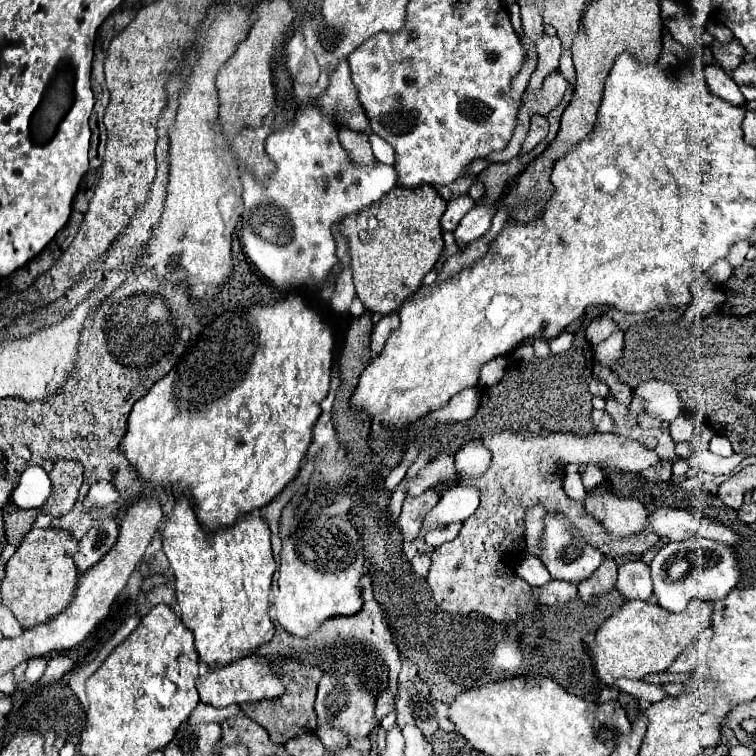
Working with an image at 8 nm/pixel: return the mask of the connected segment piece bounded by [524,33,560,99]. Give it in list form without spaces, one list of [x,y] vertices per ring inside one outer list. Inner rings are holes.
[[[542,33],[536,39],[536,53],[538,53],[538,67],[536,67],[528,82],[528,86],[524,92],[525,99],[531,99],[535,96],[537,89],[542,87],[545,77],[558,69],[560,39],[556,35]]]

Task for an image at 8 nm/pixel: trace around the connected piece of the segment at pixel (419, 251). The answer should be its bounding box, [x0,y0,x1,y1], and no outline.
[340,185,446,317]

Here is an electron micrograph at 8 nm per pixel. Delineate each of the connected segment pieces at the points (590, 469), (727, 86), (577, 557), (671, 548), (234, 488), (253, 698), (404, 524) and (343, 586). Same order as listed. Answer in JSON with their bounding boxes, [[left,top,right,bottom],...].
[[582,463,606,491],[704,65,746,105],[538,511,604,583],[650,537,740,613],[122,293,334,531],[196,657,284,707],[398,489,440,541],[274,515,364,637]]

